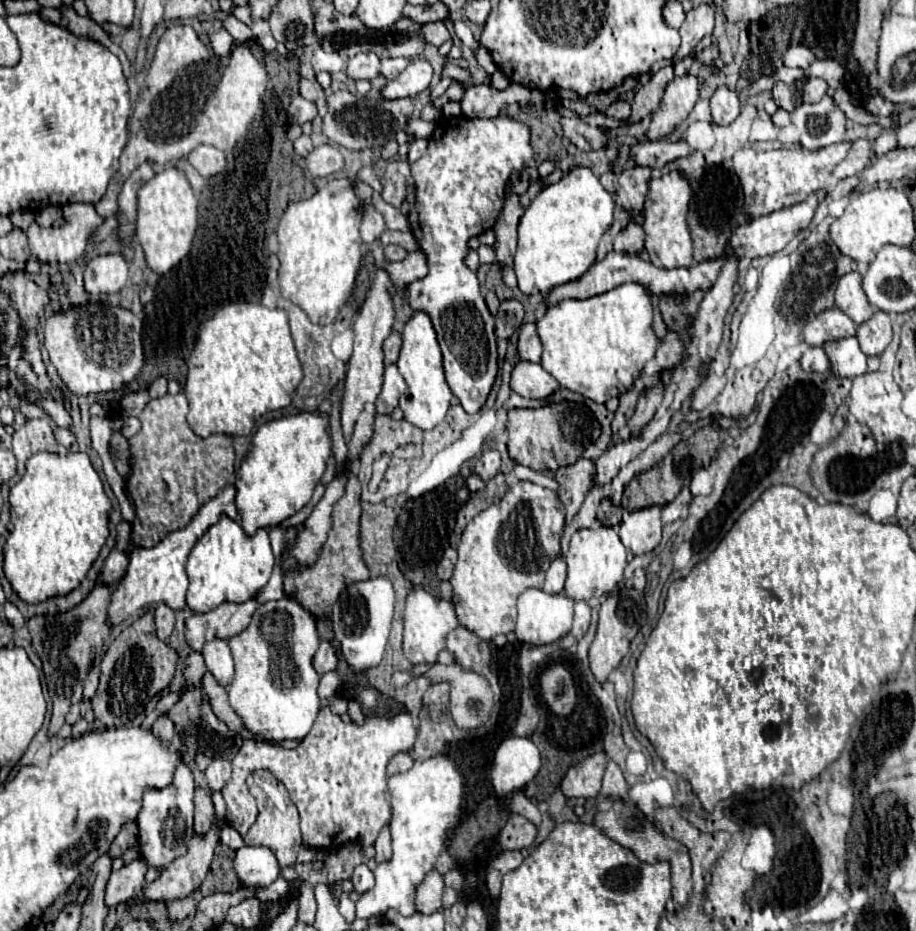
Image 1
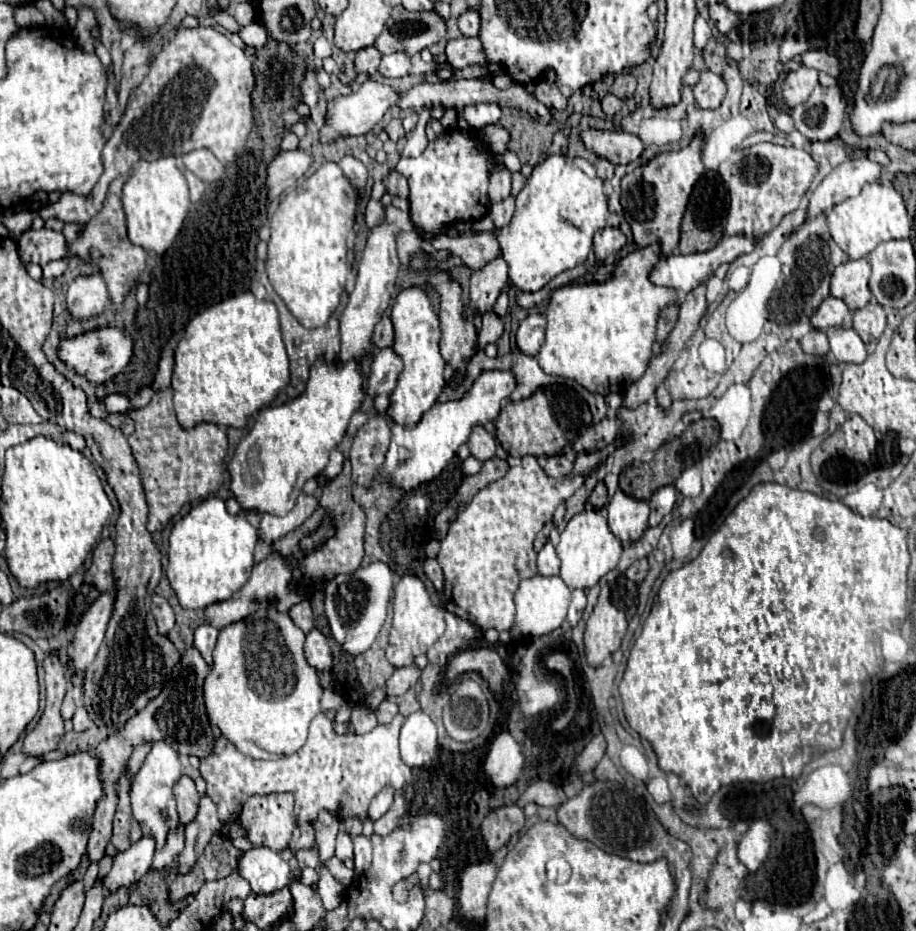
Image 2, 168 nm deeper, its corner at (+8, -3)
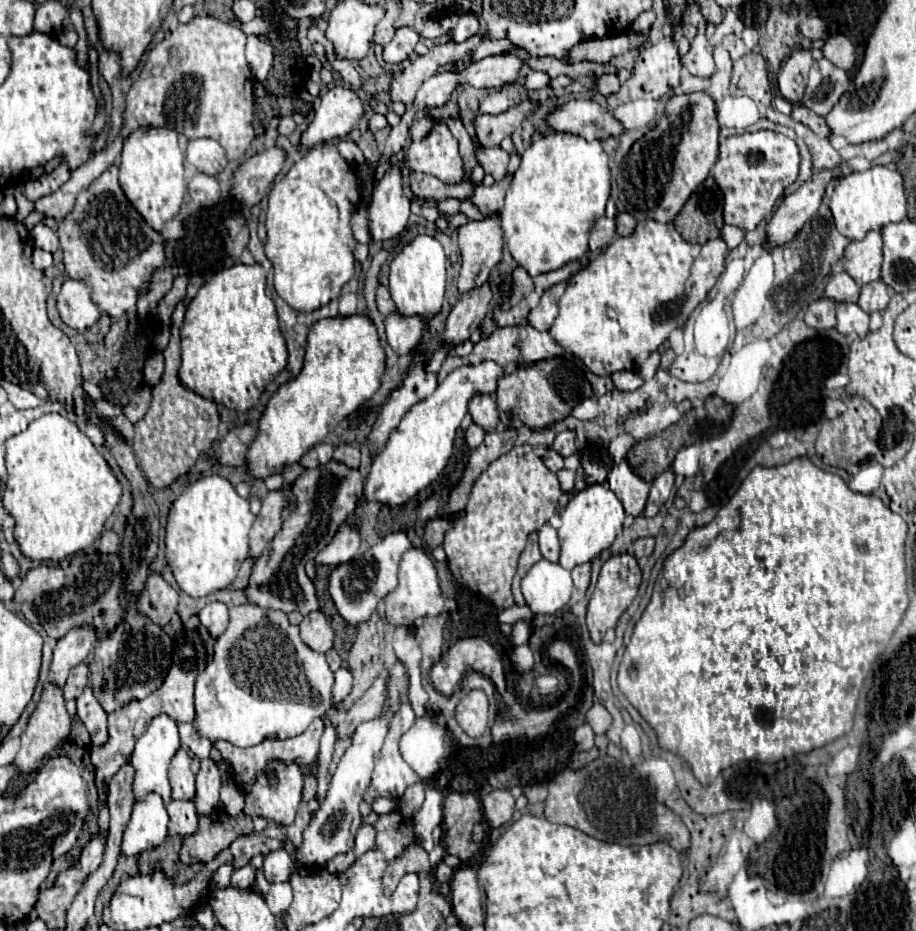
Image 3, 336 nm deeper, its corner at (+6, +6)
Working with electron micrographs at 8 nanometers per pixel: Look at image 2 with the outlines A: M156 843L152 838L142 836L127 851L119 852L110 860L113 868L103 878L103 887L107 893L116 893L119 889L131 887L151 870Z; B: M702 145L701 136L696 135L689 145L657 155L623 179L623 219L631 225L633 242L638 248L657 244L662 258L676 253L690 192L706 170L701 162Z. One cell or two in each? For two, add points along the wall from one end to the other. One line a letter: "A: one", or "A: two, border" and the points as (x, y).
A: one
B: one

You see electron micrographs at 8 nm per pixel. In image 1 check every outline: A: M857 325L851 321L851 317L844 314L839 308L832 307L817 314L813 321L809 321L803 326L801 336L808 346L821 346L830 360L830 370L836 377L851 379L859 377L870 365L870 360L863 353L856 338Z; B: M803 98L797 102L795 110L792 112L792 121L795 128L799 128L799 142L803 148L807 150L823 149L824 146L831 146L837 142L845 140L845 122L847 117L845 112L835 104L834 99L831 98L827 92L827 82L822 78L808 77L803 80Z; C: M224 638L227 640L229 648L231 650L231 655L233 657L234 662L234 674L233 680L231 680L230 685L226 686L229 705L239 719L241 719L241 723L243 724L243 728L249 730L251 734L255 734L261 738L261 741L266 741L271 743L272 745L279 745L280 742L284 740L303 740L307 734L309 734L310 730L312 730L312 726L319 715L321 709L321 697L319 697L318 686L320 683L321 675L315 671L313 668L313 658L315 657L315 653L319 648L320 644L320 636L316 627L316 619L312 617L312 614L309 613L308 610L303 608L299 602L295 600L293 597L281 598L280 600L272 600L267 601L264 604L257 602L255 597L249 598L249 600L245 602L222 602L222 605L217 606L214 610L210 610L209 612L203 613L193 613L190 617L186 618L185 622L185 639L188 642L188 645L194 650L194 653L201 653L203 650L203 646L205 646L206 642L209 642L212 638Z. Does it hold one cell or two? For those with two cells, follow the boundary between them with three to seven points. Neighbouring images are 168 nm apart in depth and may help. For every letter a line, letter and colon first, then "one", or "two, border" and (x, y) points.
A: two, border (855, 335), (827, 341), (823, 346)
B: two, border (826, 93), (814, 102), (800, 101)
C: two, border (260, 605), (252, 613), (248, 624), (239, 633), (226, 639)

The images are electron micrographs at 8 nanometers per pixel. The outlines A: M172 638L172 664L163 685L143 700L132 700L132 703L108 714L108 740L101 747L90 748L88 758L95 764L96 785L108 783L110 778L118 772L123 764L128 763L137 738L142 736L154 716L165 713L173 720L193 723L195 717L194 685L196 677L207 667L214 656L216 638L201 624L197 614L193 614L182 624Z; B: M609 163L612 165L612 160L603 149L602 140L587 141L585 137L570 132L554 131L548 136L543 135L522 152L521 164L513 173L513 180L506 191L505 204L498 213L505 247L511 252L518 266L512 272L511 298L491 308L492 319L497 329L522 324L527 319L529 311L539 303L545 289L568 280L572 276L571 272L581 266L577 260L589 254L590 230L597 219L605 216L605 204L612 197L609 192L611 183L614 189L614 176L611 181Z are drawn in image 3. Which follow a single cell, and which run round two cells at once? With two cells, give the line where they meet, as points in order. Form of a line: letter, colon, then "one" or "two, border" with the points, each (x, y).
A: one
B: two, border (576, 262), (566, 263), (556, 269), (544, 271), (536, 275), (531, 275), (518, 265)

